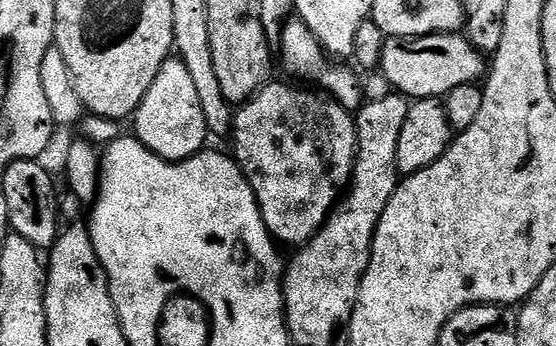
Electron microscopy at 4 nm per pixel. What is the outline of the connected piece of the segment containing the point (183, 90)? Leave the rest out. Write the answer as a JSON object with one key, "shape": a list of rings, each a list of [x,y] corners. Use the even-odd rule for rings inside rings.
{"shape":[[[169,57],[159,69],[154,84],[143,97],[142,104],[133,117],[135,137],[148,150],[168,162],[178,162],[199,153],[209,139],[208,125],[198,104],[198,92],[194,92],[190,72],[179,57]]]}

